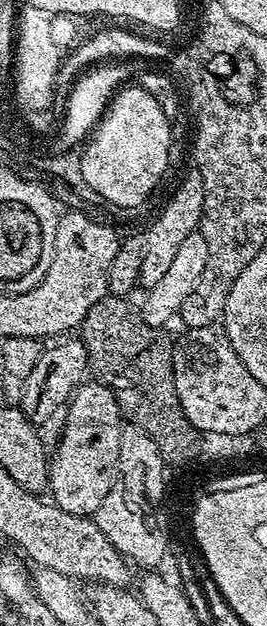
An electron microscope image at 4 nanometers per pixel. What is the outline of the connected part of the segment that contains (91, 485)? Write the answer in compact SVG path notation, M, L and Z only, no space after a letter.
M83 384L70 397L64 413L66 426L62 429L62 438L52 449L48 461L48 493L53 504L77 517L94 514L100 503L104 503L104 495L108 495L110 482L116 476L124 424L114 393L107 385L93 384Z

